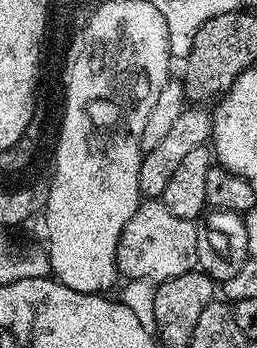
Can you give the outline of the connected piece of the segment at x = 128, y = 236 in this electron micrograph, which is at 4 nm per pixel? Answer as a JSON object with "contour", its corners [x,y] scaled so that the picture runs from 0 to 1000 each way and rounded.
{"contour":[[[623,572],[553,575],[545,595],[525,606],[525,618],[510,618],[510,629],[494,635],[494,652],[479,652],[479,664],[463,675],[463,710],[455,713],[455,779],[475,799],[510,807],[588,807],[623,813],[650,802],[681,802],[681,790],[728,790],[767,773],[767,647],[728,629],[696,629],[696,618],[665,618],[665,606],[650,606],[650,595]]]}

